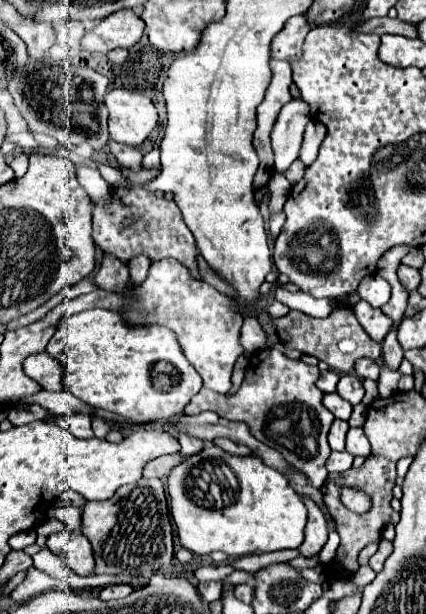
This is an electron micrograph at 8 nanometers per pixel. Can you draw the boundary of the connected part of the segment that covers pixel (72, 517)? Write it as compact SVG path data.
M64 506L64 508L52 508L48 516L58 518L60 522L66 524L66 528L80 530L80 520L82 520L82 510L76 506Z

